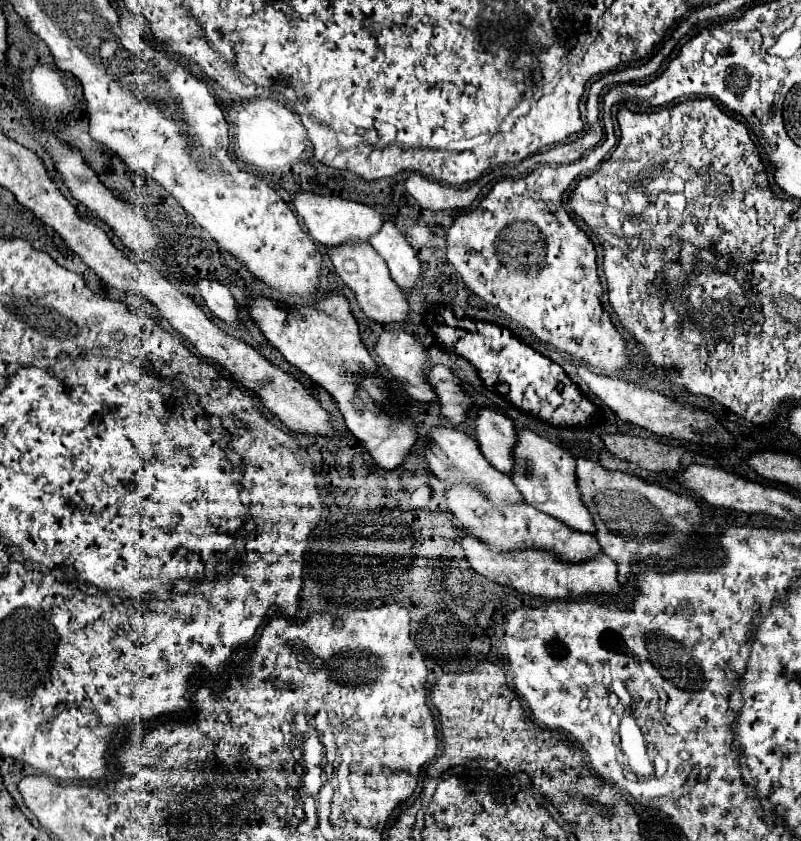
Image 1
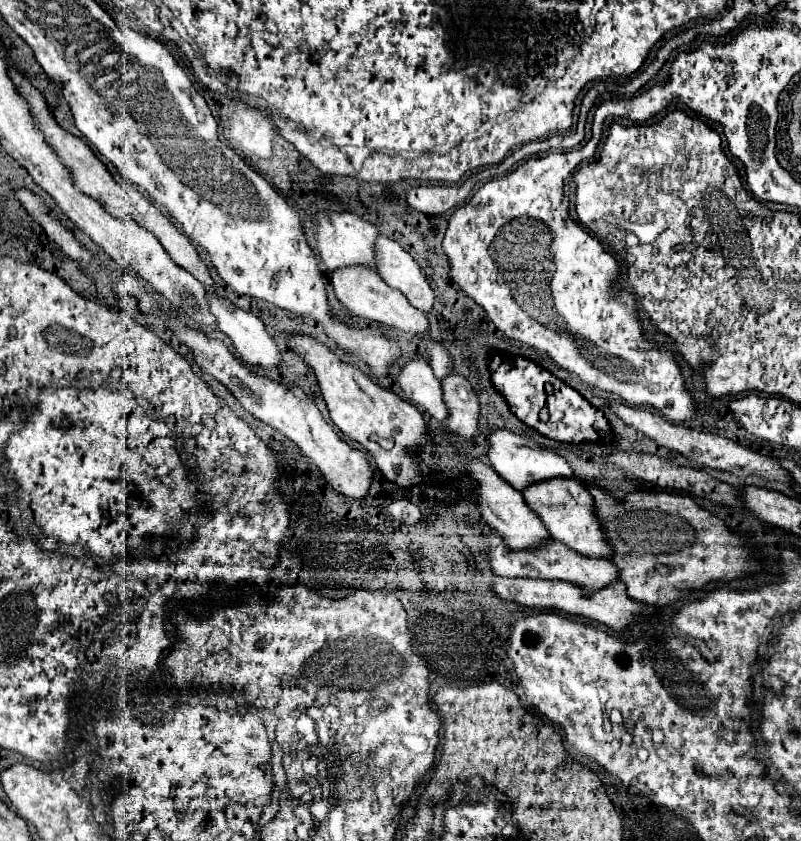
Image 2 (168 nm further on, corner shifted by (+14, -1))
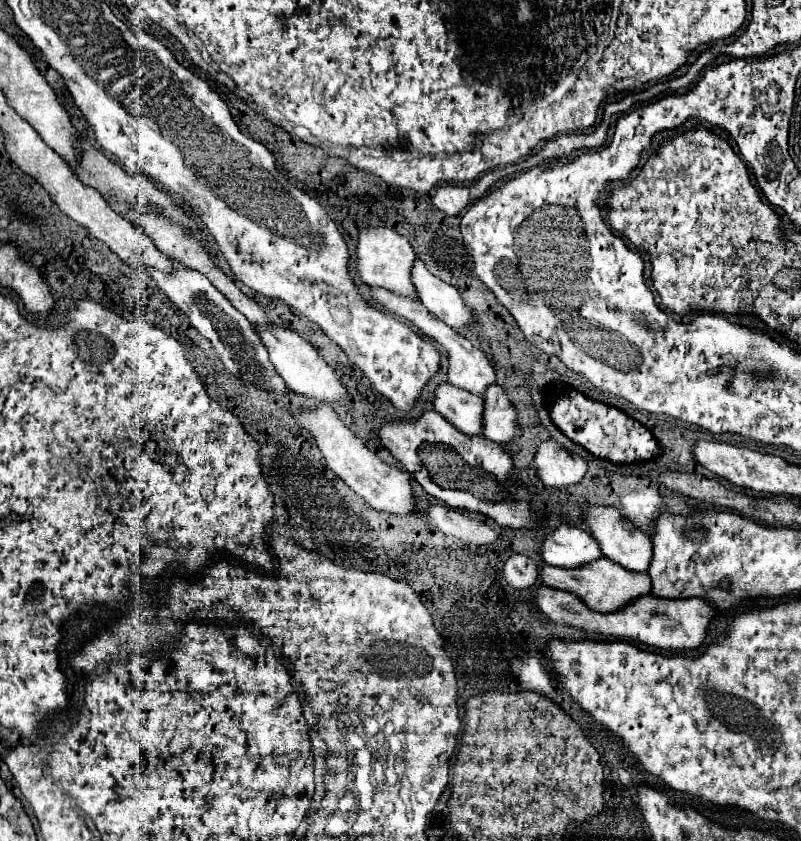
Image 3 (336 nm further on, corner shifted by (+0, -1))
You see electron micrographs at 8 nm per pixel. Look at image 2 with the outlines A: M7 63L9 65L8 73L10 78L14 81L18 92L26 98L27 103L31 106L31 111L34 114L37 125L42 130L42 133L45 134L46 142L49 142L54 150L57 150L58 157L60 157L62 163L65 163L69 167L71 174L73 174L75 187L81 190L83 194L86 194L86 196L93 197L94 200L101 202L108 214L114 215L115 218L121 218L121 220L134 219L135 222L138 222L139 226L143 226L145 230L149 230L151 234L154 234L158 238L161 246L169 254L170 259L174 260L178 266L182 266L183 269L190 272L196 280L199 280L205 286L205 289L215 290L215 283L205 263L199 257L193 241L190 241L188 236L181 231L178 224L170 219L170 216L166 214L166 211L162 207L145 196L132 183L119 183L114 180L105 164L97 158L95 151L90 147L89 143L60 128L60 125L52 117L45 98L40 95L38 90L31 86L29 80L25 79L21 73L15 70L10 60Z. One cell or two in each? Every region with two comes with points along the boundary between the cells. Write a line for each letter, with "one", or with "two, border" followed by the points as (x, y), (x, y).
A: one

